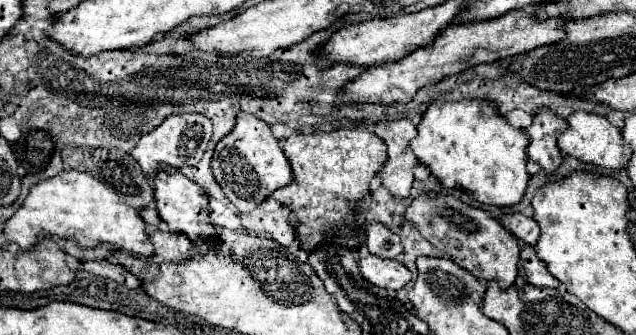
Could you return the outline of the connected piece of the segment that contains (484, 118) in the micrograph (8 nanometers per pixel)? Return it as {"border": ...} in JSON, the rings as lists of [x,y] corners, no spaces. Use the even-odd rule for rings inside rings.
{"border":[[[442,100],[438,104],[430,104],[424,112],[422,122],[418,124],[418,136],[412,140],[412,150],[416,158],[430,168],[430,172],[446,186],[446,188],[462,188],[474,196],[474,200],[494,206],[512,206],[518,204],[524,196],[526,182],[530,174],[526,172],[526,148],[528,136],[522,128],[514,128],[506,116],[498,116],[490,100],[458,100],[450,104]]]}

